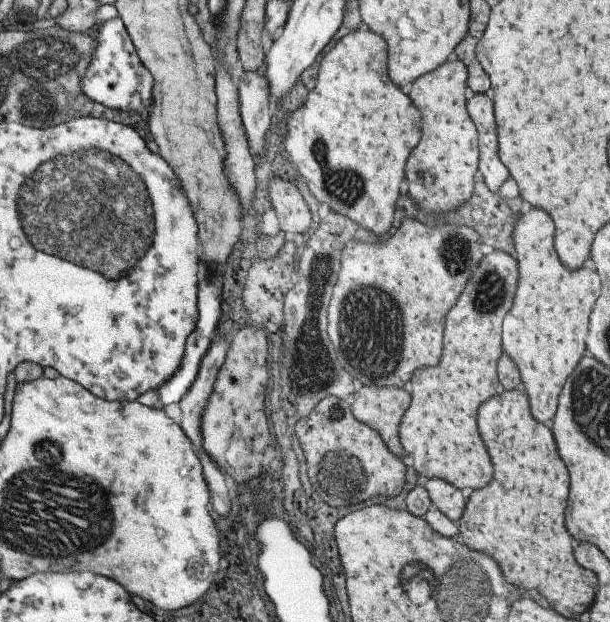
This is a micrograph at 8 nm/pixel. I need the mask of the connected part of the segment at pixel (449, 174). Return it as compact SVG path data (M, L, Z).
M459 60L444 62L435 70L417 78L407 94L415 104L415 108L421 112L421 138L405 162L405 178L407 178L408 195L423 214L435 212L440 216L453 212L473 194L473 176L478 171L478 138L475 126L465 108L463 90L466 87L466 78L467 70L463 62Z

